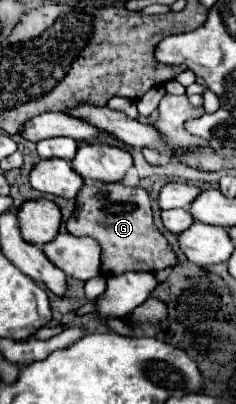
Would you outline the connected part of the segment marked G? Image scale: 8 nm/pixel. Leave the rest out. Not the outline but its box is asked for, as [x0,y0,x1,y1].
[65,182,177,274]

